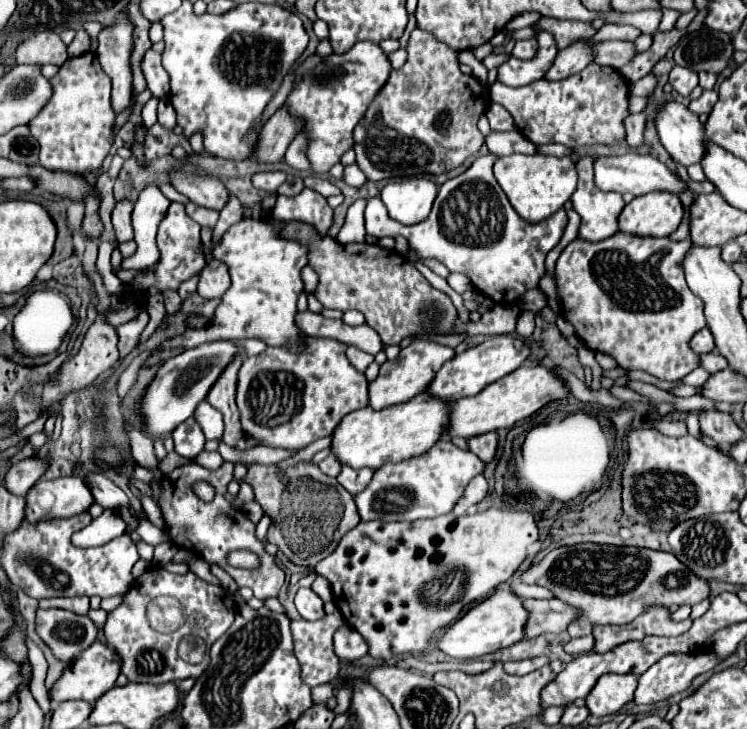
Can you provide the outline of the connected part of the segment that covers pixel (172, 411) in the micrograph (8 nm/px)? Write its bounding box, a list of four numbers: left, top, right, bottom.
[143,341,245,435]

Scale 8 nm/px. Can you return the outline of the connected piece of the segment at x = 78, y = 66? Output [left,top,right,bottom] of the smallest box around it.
[29,53,115,173]

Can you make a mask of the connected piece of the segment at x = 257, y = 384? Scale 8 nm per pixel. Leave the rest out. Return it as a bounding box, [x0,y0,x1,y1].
[237,337,367,449]

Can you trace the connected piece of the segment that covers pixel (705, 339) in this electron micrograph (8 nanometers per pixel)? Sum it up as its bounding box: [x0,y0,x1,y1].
[691,327,715,353]

